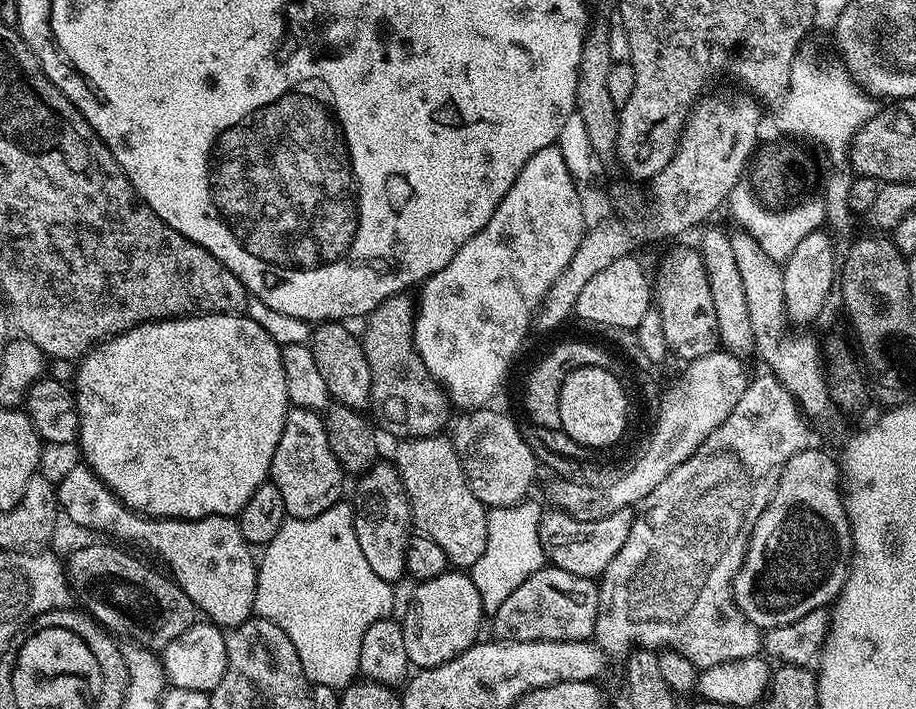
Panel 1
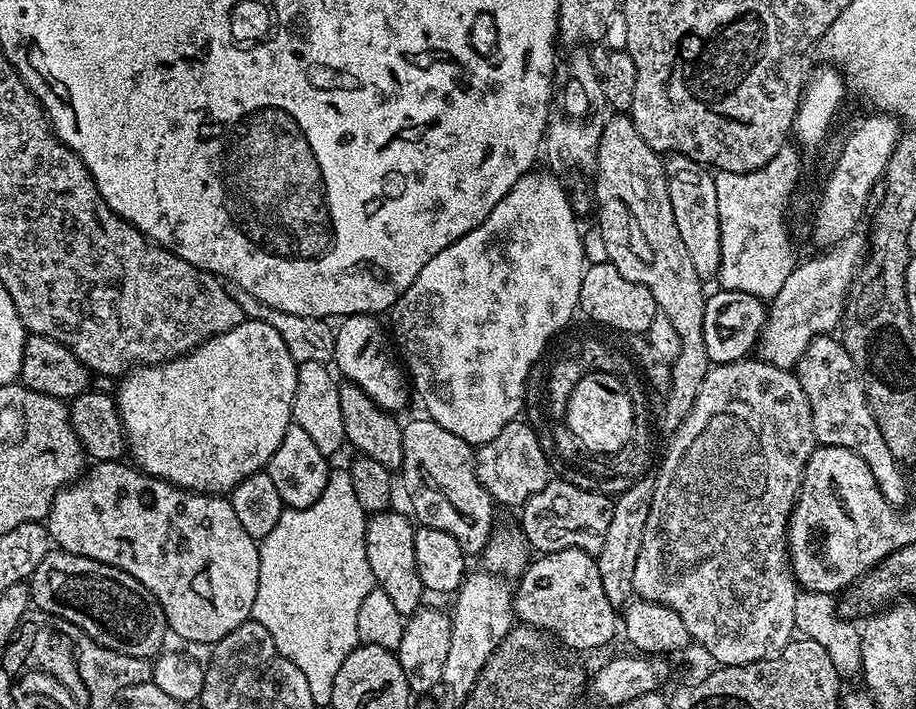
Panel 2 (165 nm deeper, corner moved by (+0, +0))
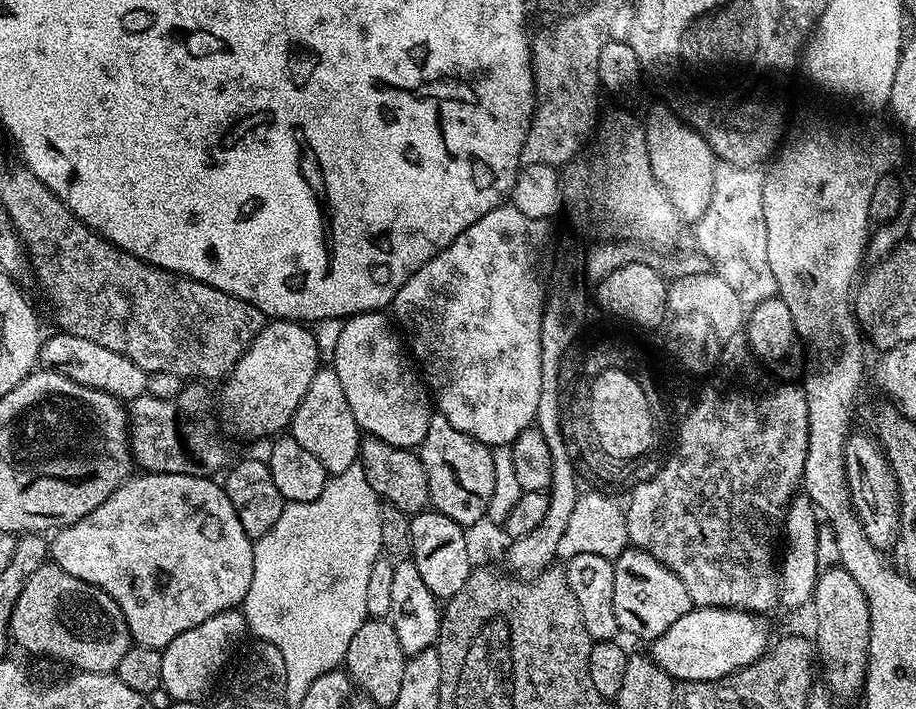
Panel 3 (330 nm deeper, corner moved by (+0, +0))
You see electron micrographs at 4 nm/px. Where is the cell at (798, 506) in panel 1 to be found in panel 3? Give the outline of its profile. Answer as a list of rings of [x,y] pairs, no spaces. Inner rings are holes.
[[[853,434],[844,447],[844,465],[852,491],[852,505],[860,515],[870,542],[876,548],[888,550],[891,544],[893,547],[897,543],[900,526],[900,491],[888,457],[873,437],[871,440],[868,436]]]

